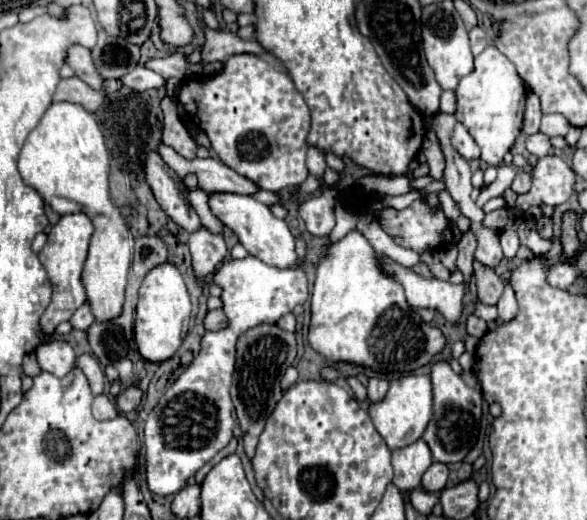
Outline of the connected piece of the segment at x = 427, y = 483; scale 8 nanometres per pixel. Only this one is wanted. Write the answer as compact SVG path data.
M434 462L422 476L422 488L426 492L438 494L446 486L446 480L448 480L448 466Z

